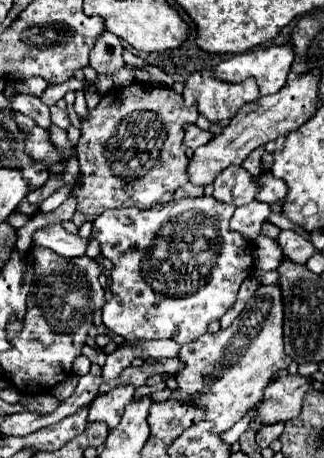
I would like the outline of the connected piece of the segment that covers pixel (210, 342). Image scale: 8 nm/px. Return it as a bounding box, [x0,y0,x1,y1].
[174,284,292,432]

